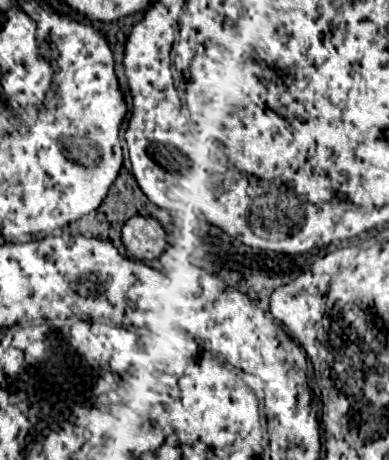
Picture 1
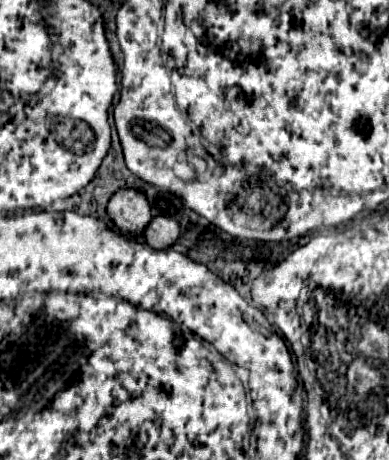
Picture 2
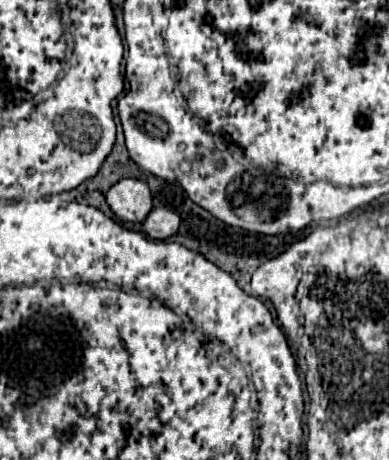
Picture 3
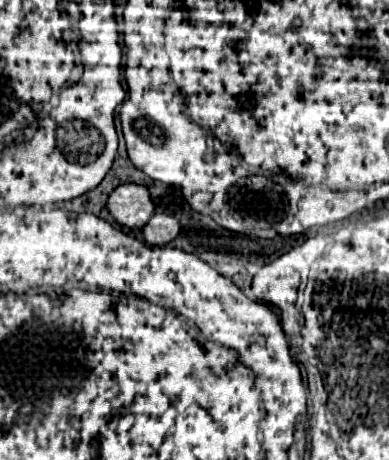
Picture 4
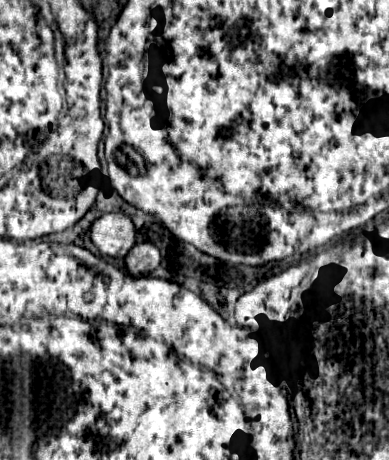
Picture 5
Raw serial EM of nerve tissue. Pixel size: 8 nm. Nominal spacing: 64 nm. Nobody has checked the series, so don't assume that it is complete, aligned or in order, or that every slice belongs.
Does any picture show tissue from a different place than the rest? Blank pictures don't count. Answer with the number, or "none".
none

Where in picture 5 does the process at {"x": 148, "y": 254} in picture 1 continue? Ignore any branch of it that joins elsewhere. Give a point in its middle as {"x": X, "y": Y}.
{"x": 114, "y": 235}

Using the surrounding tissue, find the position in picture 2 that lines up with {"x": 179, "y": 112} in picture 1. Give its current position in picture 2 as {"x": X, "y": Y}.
{"x": 164, "y": 88}

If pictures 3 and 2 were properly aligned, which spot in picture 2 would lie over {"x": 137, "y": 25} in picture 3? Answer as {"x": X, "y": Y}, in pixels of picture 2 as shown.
{"x": 135, "y": 33}

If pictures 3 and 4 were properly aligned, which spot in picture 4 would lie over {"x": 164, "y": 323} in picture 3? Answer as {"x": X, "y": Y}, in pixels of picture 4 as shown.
{"x": 165, "y": 331}

